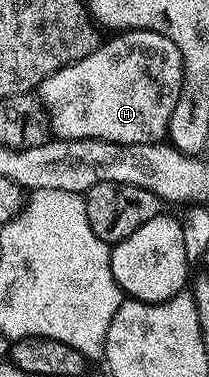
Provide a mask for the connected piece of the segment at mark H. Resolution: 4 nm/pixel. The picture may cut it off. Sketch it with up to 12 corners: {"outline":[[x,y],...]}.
{"outline":[[122,31],[38,88],[62,139],[168,134],[184,58]]}

